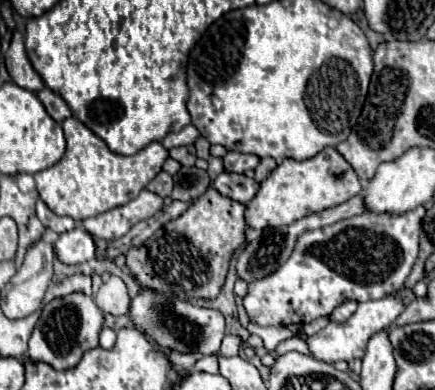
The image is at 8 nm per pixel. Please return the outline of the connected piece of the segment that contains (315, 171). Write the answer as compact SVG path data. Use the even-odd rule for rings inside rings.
M325 148L317 156L301 162L285 158L261 182L259 194L255 194L255 198L247 204L245 220L251 228L257 228L257 230L263 230L267 226L285 226L285 224L297 222L307 214L339 206L341 202L357 196L361 188L363 186L355 170L347 164L347 160L335 148Z

